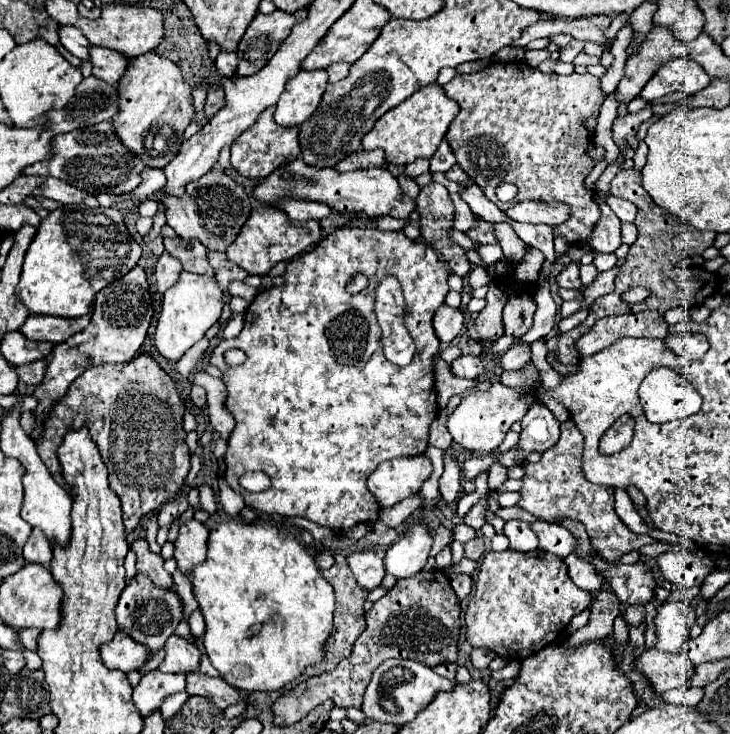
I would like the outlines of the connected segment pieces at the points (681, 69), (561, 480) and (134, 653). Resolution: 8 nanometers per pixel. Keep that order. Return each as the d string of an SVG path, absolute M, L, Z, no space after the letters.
M675 58L667 64L663 64L655 76L647 82L647 86L641 90L641 98L645 102L659 100L671 92L683 92L686 96L693 96L699 90L703 90L711 82L709 74L693 62L685 58Z
M569 418L561 424L561 436L559 436L557 444L551 446L549 450L545 450L539 462L533 464L533 462L525 460L521 464L525 470L525 476L521 478L523 488L519 490L521 498L519 498L517 506L535 514L537 518L547 520L547 522L557 524L565 518L581 522L587 528L591 546L609 562L615 562L623 554L637 550L645 544L657 542L655 538L633 534L619 520L619 516L613 510L613 488L597 486L597 484L589 482L581 470L581 456L583 456L583 438L575 426L575 422Z
M117 632L115 638L109 644L101 644L101 658L103 664L111 670L121 670L121 672L133 672L139 666L143 666L147 662L147 654L149 650L145 650L145 646L133 642L133 638L129 638L129 634L125 632Z

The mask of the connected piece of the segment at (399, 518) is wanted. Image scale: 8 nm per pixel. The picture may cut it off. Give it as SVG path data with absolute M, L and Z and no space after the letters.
M417 492L417 494L413 494L413 496L405 498L405 500L397 502L397 506L381 510L381 514L379 514L377 520L383 522L389 528L397 528L413 512L413 508L419 508L421 504L423 504L423 496Z

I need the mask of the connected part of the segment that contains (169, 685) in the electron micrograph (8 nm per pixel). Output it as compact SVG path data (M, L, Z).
M161 670L147 672L133 688L133 704L139 710L139 714L145 718L157 712L167 696L183 692L185 678L187 674L165 674Z

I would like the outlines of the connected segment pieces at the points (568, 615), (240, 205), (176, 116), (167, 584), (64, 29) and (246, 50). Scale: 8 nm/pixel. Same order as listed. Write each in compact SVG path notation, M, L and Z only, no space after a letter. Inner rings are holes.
M543 550L533 552L487 552L481 560L481 568L475 582L475 594L467 606L465 622L467 622L467 642L473 648L485 648L495 652L505 660L525 660L531 654L543 650L551 642L557 642L571 618L581 614L591 604L591 594L577 588L569 574L567 566L561 558L553 558L553 554L545 554Z
M215 170L201 176L197 182L189 182L185 198L169 198L167 194L163 194L161 202L167 206L167 224L181 238L199 240L207 250L215 252L225 252L227 246L233 244L241 226L251 214L251 198L245 188L229 174L219 174Z
M147 52L129 60L129 70L119 86L119 110L111 118L121 144L145 160L145 168L165 168L177 154L183 132L191 122L193 96L179 66L159 54Z
M143 538L135 540L131 548L137 554L137 570L143 572L143 574L147 574L155 586L167 588L167 590L171 590L175 586L171 574L165 572L165 568L163 568L165 560L159 554L149 552L149 546L147 546L147 542Z
M61 26L61 44L75 56L85 58L89 62L89 48L91 42L85 38L85 34L81 30L77 30L75 26Z
M275 10L271 14L257 12L239 42L237 48L239 64L233 76L257 74L277 52L283 40L289 36L291 28L303 22L305 18L307 18L307 10L301 10L297 14L287 14L283 10Z

